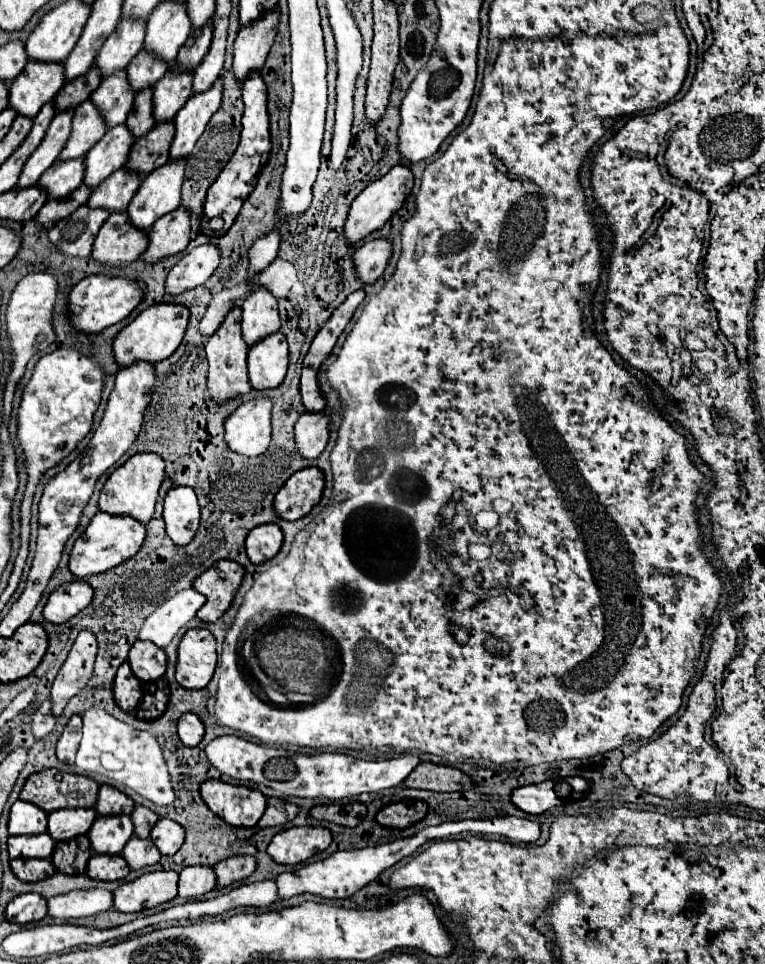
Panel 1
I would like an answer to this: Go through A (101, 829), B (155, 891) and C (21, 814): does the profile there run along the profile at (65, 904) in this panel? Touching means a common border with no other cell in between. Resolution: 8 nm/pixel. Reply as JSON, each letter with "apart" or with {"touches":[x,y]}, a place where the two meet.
{"A":"apart","B":{"touches":[112,899]},"C":"apart"}

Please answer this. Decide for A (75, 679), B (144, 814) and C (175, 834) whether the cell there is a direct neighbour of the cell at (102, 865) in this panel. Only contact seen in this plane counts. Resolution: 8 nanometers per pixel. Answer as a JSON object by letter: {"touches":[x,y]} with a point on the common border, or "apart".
{"A":"apart","B":"apart","C":"apart"}

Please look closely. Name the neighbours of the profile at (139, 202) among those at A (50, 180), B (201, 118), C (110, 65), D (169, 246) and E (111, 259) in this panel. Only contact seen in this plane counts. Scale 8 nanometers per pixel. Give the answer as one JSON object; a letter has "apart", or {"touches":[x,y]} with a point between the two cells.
{"A":"apart","B":{"touches":[175,163]},"C":"apart","D":{"touches":[166,215]},"E":{"touches":[130,224]}}

